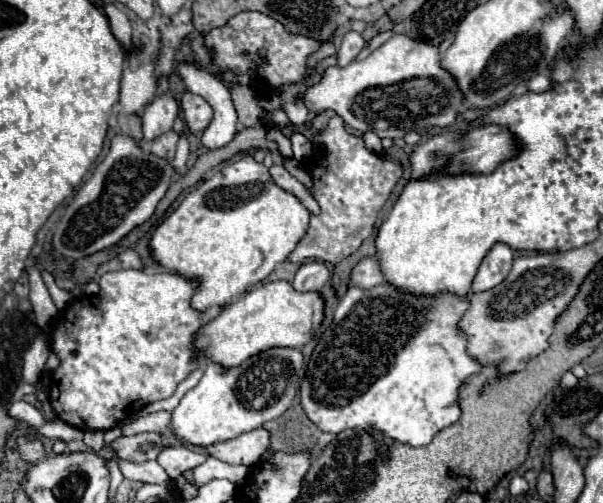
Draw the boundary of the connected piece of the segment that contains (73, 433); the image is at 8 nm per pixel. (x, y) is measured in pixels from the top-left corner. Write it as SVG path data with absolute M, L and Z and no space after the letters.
M58 418L54 422L48 422L42 428L38 428L38 434L40 436L46 436L46 438L52 438L52 440L64 440L64 442L80 440L82 438L82 432L78 428L68 426L66 422L62 422Z

